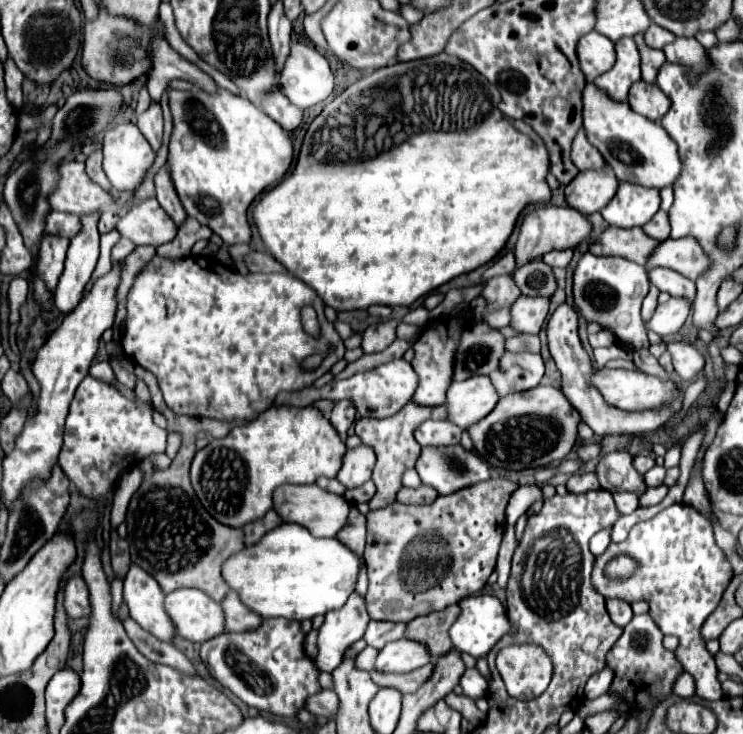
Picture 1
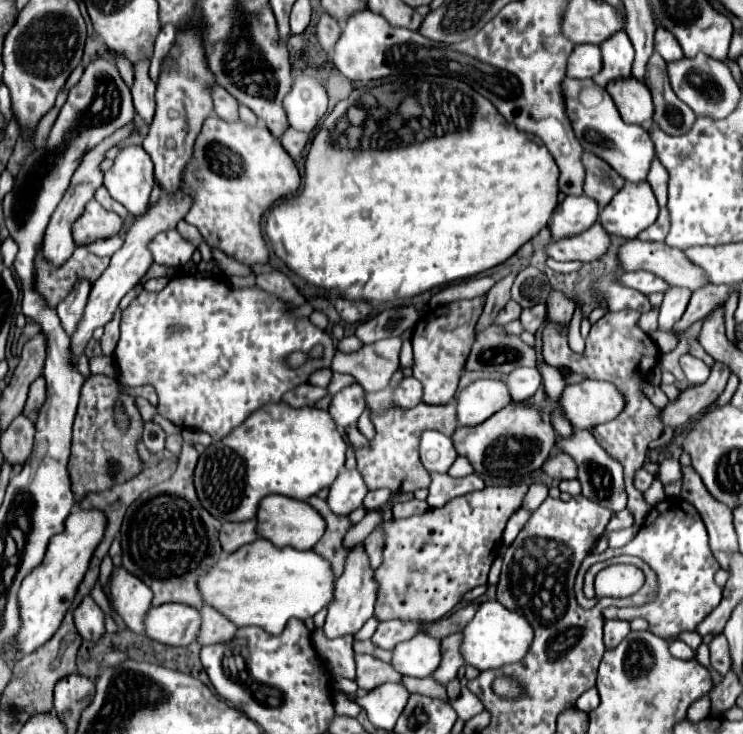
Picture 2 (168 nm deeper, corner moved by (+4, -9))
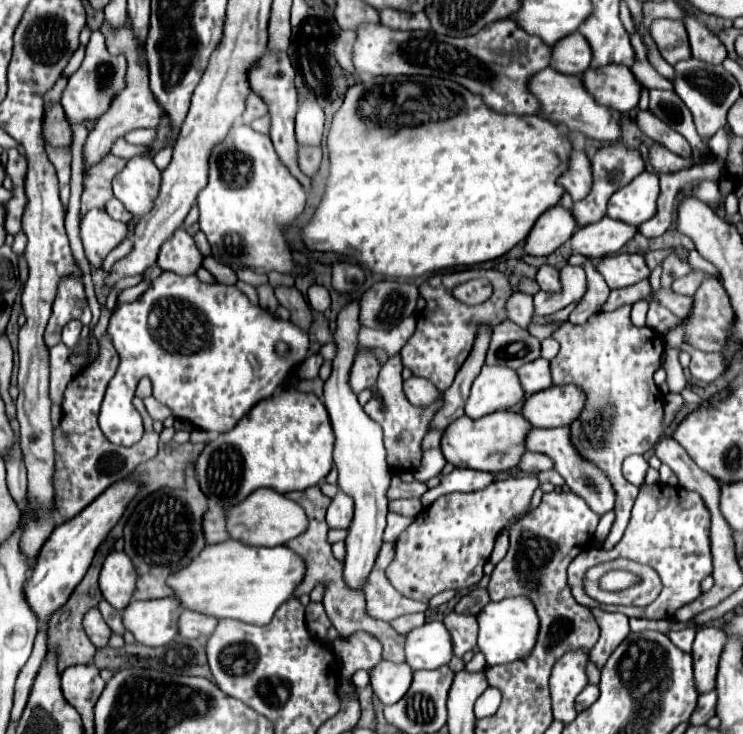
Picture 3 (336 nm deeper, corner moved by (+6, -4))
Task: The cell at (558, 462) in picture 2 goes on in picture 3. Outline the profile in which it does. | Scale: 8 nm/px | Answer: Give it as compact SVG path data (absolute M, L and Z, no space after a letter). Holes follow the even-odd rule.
M525 452L517 464L517 470L527 472L527 474L537 474L537 472L551 470L551 468L553 468L553 462L547 456L535 454L535 452Z

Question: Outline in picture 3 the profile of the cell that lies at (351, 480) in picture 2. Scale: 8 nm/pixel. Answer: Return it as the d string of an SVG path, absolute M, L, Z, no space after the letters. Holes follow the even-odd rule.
M339 492L327 510L327 524L329 528L349 530L351 520L353 520L353 502L351 498L347 498L347 494Z

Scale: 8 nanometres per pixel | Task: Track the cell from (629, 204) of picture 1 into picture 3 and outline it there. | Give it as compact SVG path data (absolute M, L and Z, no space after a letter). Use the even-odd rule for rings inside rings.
M643 172L611 196L607 216L639 226L655 214L657 194L659 194L659 176L653 172Z

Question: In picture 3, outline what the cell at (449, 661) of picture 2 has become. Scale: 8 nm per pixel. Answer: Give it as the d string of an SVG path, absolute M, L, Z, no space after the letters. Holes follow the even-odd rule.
M449 612L449 614L445 616L443 624L445 624L447 630L451 632L455 656L463 656L467 650L475 648L475 644L477 644L477 632L479 632L477 616L473 616L473 614Z

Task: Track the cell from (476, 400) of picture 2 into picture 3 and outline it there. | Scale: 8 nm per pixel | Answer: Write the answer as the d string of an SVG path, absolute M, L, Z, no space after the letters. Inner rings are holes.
M483 366L471 386L465 414L481 418L485 414L507 410L525 398L519 376L509 366Z

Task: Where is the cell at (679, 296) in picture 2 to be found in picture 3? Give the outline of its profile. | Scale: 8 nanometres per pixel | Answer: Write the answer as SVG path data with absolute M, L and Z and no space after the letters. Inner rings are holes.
M693 270L693 272L689 272L687 276L683 276L683 278L675 280L675 282L673 282L673 290L675 290L677 294L693 296L693 294L697 292L697 288L701 286L701 282L703 282L703 276L705 276L705 280L707 280L707 278L715 278L715 280L721 280L721 276L715 276L715 274L707 274L707 272L703 272L703 270Z

